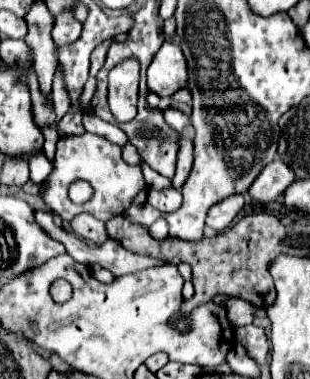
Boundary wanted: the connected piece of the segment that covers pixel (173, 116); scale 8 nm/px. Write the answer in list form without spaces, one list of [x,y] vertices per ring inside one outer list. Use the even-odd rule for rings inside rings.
[[[169,107],[169,109],[165,109],[165,121],[167,121],[173,129],[177,129],[177,131],[181,133],[183,127],[189,123],[189,115],[183,113],[183,111],[179,111],[179,109]]]

